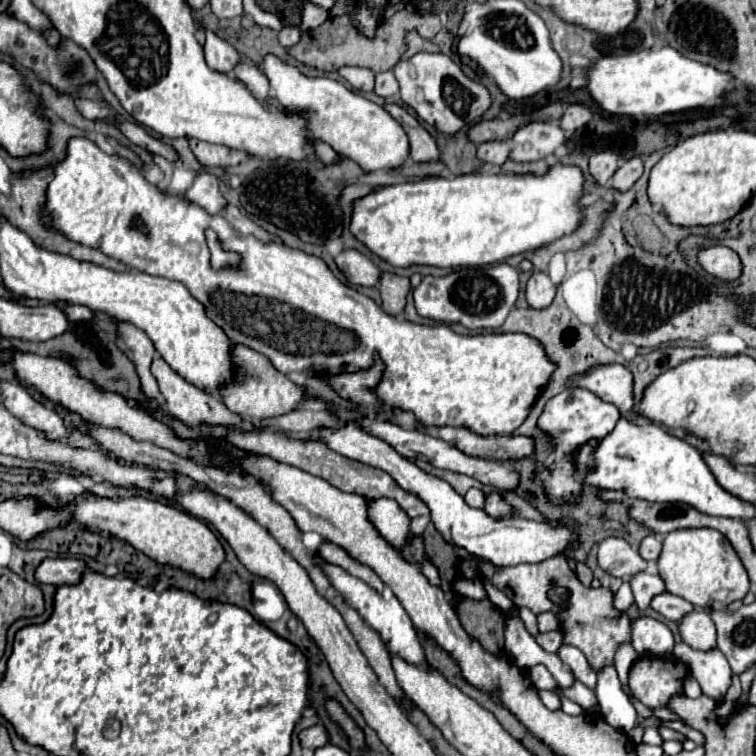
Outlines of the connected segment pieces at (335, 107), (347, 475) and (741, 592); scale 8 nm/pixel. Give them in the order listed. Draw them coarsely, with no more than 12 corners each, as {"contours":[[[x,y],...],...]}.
{"contours":[[[268,54],[278,102],[364,172],[400,168],[404,128],[384,106]],[[200,426],[234,446],[324,478],[342,492],[394,498],[410,518],[428,506],[386,472],[284,432]],[[712,528],[664,536],[666,590],[726,610],[750,590],[746,568]]]}

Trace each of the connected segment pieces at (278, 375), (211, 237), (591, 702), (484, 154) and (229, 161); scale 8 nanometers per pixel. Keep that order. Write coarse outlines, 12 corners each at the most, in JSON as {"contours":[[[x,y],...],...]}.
{"contours":[[[238,344],[234,382],[232,412],[256,420],[298,408],[302,386],[264,354]],[[206,230],[214,270],[238,266],[242,256],[226,250],[214,230]],[[577,678],[564,696],[584,710],[598,705],[595,692]],[[506,140],[478,144],[480,162],[502,166],[508,160]],[[190,140],[196,158],[208,166],[234,166],[240,150]]]}

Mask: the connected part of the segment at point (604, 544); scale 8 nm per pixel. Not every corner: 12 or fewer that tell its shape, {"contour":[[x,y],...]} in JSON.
{"contour":[[622,538],[598,544],[598,564],[626,580],[646,570],[646,560]]}

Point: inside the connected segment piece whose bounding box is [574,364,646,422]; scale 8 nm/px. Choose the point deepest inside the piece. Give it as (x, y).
(613, 383)

